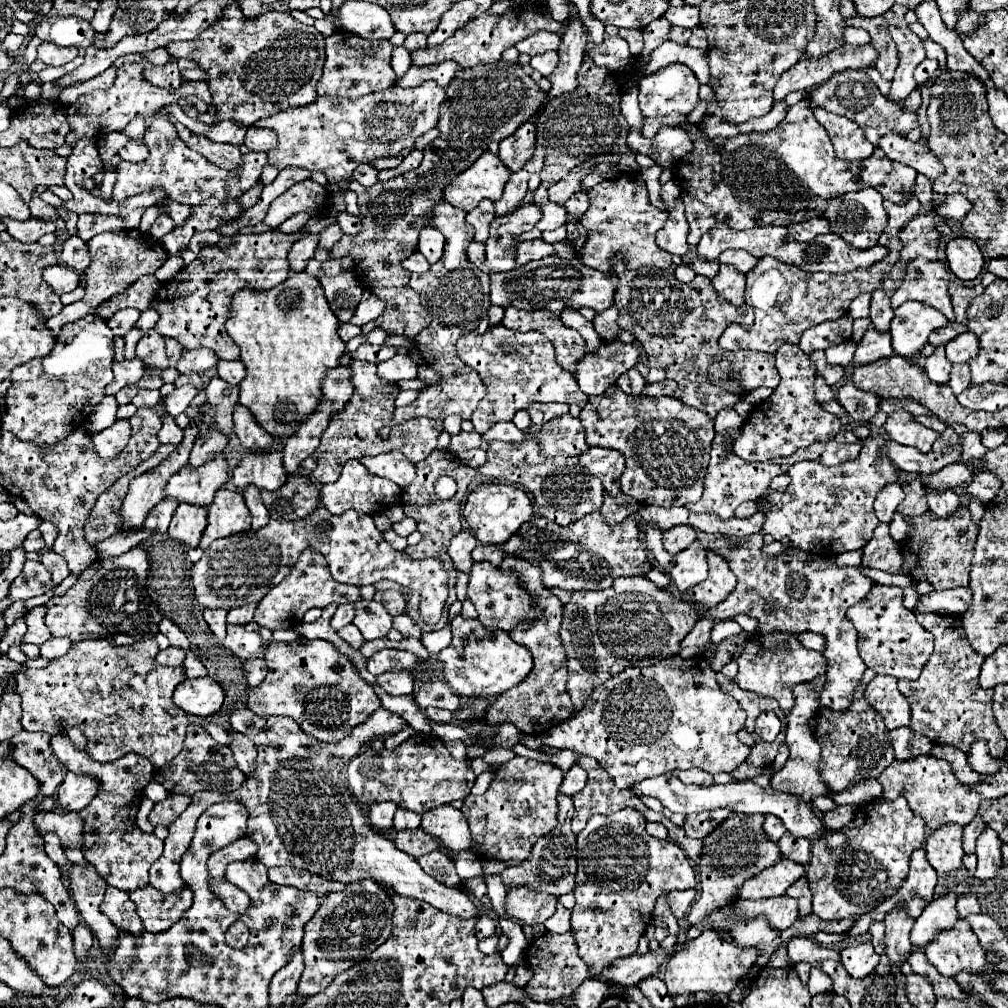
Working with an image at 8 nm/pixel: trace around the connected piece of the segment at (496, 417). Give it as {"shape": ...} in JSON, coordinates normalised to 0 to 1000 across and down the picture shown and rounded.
{"shape":[[[497,320],[487,322],[481,330],[459,330],[451,342],[451,350],[459,360],[463,360],[467,366],[471,366],[479,382],[483,384],[483,392],[469,408],[469,422],[475,432],[485,428],[495,418],[507,418],[509,412],[517,406],[523,406],[527,400],[572,400],[580,402],[582,392],[574,386],[570,374],[557,366],[551,358],[551,346],[543,334],[539,334],[535,328],[515,330],[505,328]]]}

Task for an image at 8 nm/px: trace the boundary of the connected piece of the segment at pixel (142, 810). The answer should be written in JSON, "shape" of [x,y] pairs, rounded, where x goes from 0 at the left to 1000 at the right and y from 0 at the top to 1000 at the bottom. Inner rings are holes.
{"shape":[[[146,791],[141,792],[136,807],[136,818],[142,822],[142,826],[152,826],[152,818],[150,818],[148,813],[146,813],[152,801],[153,797],[151,795],[148,795]]]}

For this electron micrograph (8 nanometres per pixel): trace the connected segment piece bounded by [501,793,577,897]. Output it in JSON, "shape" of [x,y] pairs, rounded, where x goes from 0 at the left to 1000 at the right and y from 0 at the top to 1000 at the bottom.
{"shape":[[[555,787],[553,789],[553,797],[555,797],[555,807],[553,807],[553,814],[555,816],[551,818],[551,822],[531,836],[531,842],[527,842],[527,850],[523,850],[523,854],[519,854],[515,858],[509,858],[509,860],[503,860],[497,866],[499,876],[501,876],[503,882],[523,878],[529,884],[541,884],[541,886],[547,886],[551,890],[568,884],[568,880],[570,880],[570,864],[572,864],[570,826],[566,824],[568,793],[559,789],[559,787]]]}

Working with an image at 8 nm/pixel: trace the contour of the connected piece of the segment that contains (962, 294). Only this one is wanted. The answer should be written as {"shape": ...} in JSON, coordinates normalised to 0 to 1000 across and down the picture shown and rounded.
{"shape":[[[943,279],[941,281],[941,291],[943,291],[943,299],[945,299],[945,307],[947,307],[947,318],[951,320],[959,320],[959,303],[965,295],[973,293],[977,289],[977,285],[973,281],[969,283],[957,283],[953,279]]]}

